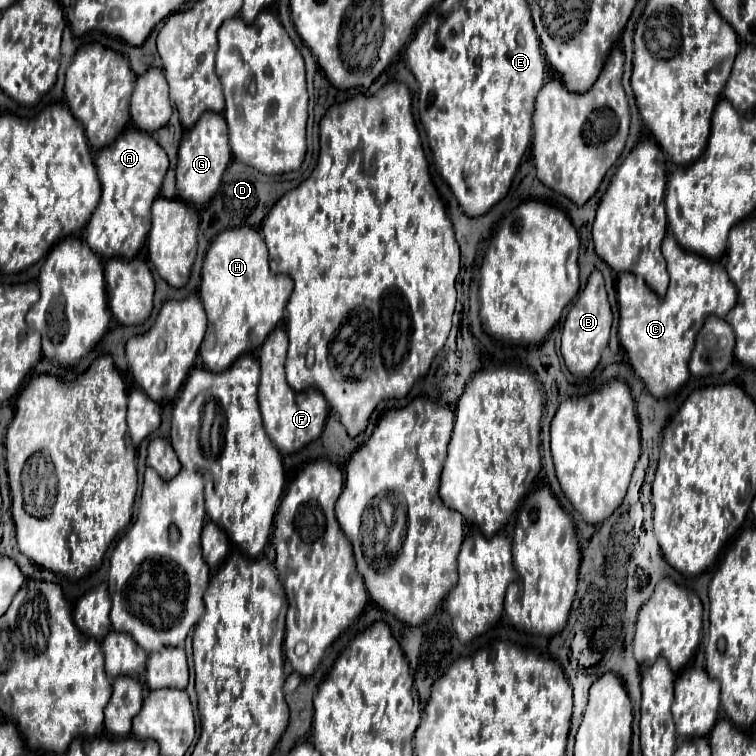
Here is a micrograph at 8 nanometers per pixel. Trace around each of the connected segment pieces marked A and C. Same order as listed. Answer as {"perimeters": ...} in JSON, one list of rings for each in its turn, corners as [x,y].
{"perimeters":[[[[140,129],[124,131],[112,145],[96,155],[96,171],[102,185],[102,197],[86,227],[86,243],[104,259],[134,257],[146,243],[150,231],[150,207],[160,195],[168,171],[166,151]]],[[[668,233],[662,243],[662,255],[670,275],[670,285],[662,299],[648,285],[642,285],[642,279],[630,271],[622,273],[618,279],[620,343],[628,353],[636,375],[654,397],[666,397],[686,383],[690,375],[688,359],[694,349],[694,339],[706,317],[726,317],[738,297],[734,283],[730,277],[726,277],[726,269],[720,265],[720,261],[710,263],[704,257],[682,253],[682,247],[674,241],[672,233]]]]}

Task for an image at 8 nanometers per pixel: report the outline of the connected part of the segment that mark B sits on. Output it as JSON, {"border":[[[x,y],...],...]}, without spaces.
{"border":[[[594,269],[592,275],[588,277],[588,283],[586,283],[584,291],[580,293],[578,301],[574,303],[574,307],[570,307],[568,317],[564,321],[564,331],[562,331],[562,355],[564,355],[566,367],[574,375],[592,373],[592,369],[600,361],[604,347],[608,345],[610,327],[612,327],[612,311],[610,311],[606,287],[604,287],[604,277],[598,269]]]}

